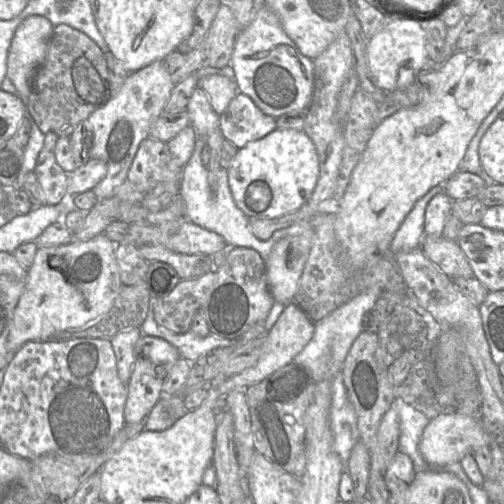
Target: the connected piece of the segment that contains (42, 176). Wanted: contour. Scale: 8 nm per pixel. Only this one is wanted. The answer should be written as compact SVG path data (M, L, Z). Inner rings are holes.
M42 149L34 173L41 187L43 205L63 204L68 198L68 173L56 162L53 151Z

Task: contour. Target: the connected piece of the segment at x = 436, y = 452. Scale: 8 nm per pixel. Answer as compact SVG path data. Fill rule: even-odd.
M443 412L432 418L425 427L420 442L419 451L431 467L443 468L455 462L460 462L467 454L490 446L490 436L484 429L480 418L474 418L456 412Z

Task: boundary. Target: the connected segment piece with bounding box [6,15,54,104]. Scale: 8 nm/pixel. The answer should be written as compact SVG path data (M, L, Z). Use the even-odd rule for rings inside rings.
M41 15L27 17L16 29L8 50L6 76L25 102L33 78L43 63L54 26Z

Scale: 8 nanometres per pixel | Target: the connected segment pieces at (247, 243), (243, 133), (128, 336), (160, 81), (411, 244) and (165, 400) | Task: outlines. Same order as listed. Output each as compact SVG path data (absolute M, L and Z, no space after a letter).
M198 138L193 153L184 166L181 175L180 196L187 209L187 218L193 223L221 235L227 245L253 248L260 253L266 261L273 245L287 236L301 235L312 227L309 220L300 221L287 228L276 230L267 240L257 238L250 229L249 217L236 205L229 186L228 173L223 167L216 171L216 190L212 189L208 179L208 169L201 160L202 149L206 139Z
M238 92L220 115L219 127L224 139L242 148L273 132L277 124L275 118L263 113L248 96Z
M135 327L123 330L110 339L116 357L118 376L126 385L135 361L135 347L142 335L144 334L141 328Z
M164 60L156 61L142 69L131 72L120 91L88 117L87 121L93 131L90 158L101 160L107 166L106 176L92 189L99 200L113 197L120 189L129 185L128 172L139 145L149 137L151 124L163 112L174 86Z
M443 184L431 188L414 204L412 210L394 235L390 245L390 257L393 257L394 254L400 251L422 247L422 240L425 235L424 222L426 208L435 195L443 192L443 188Z
M180 395L162 396L146 418L145 429L163 431L171 427L188 412L183 399Z

